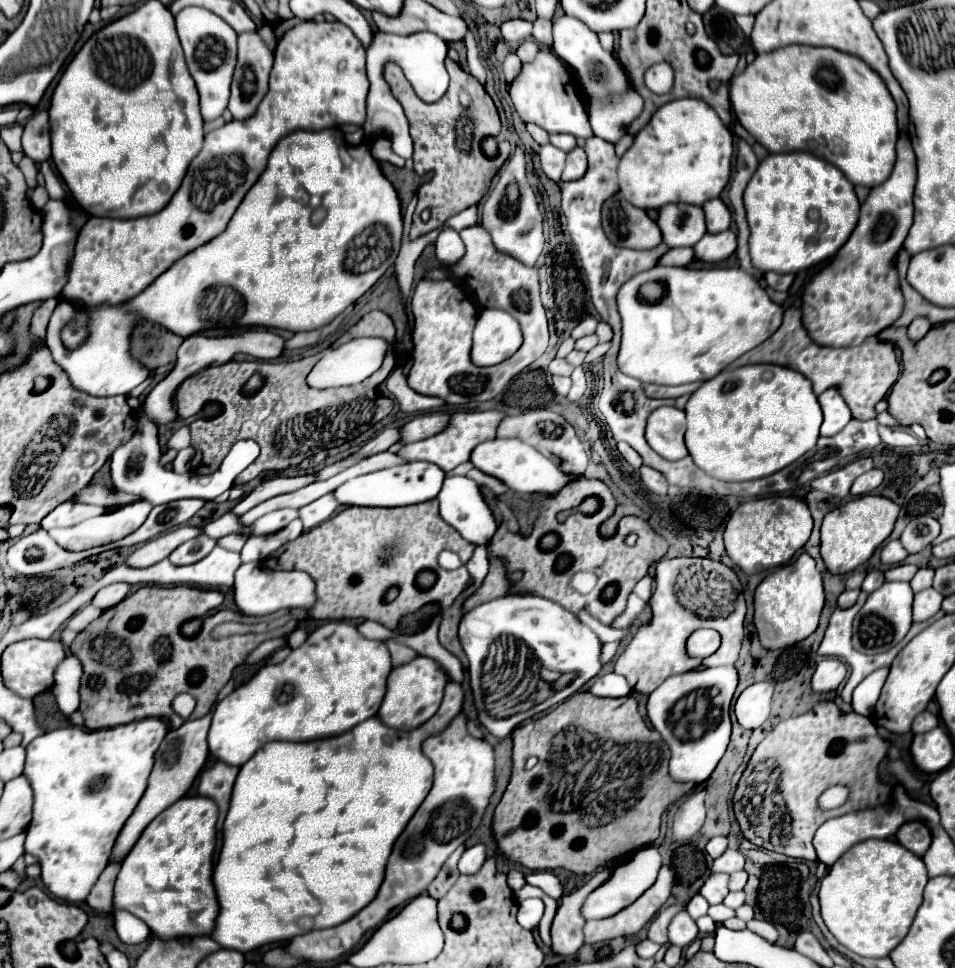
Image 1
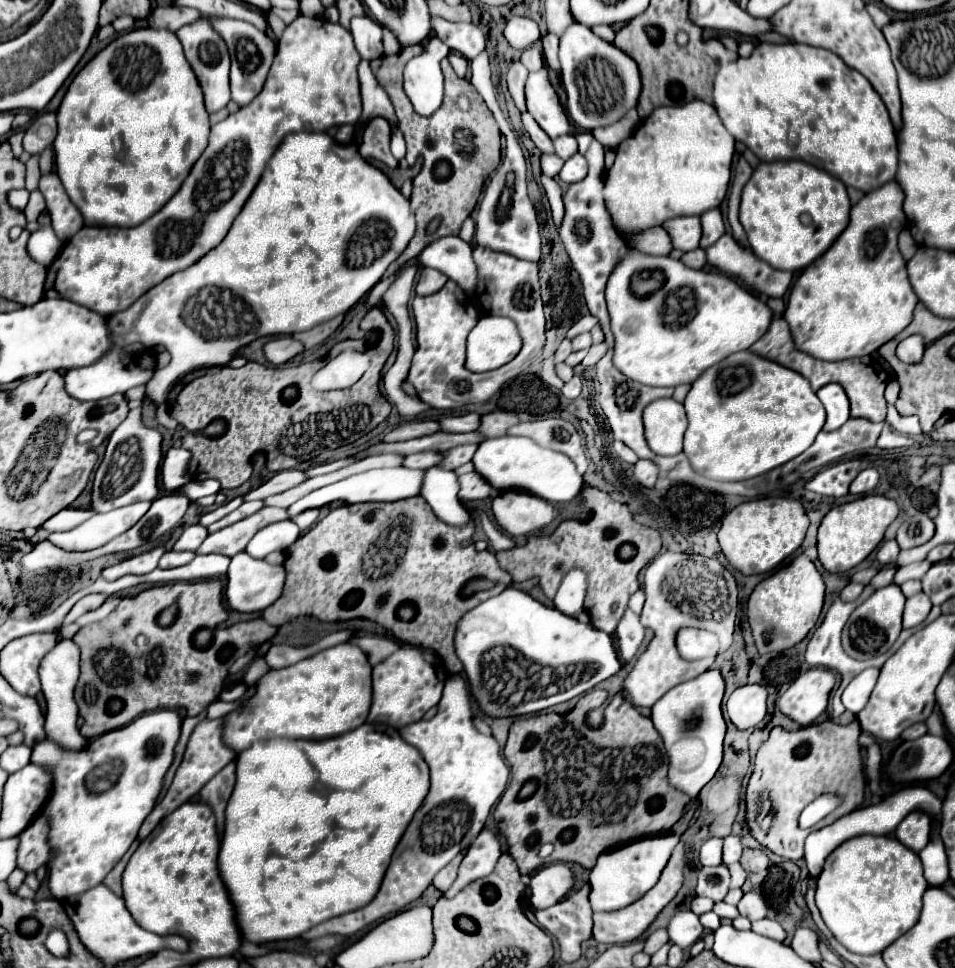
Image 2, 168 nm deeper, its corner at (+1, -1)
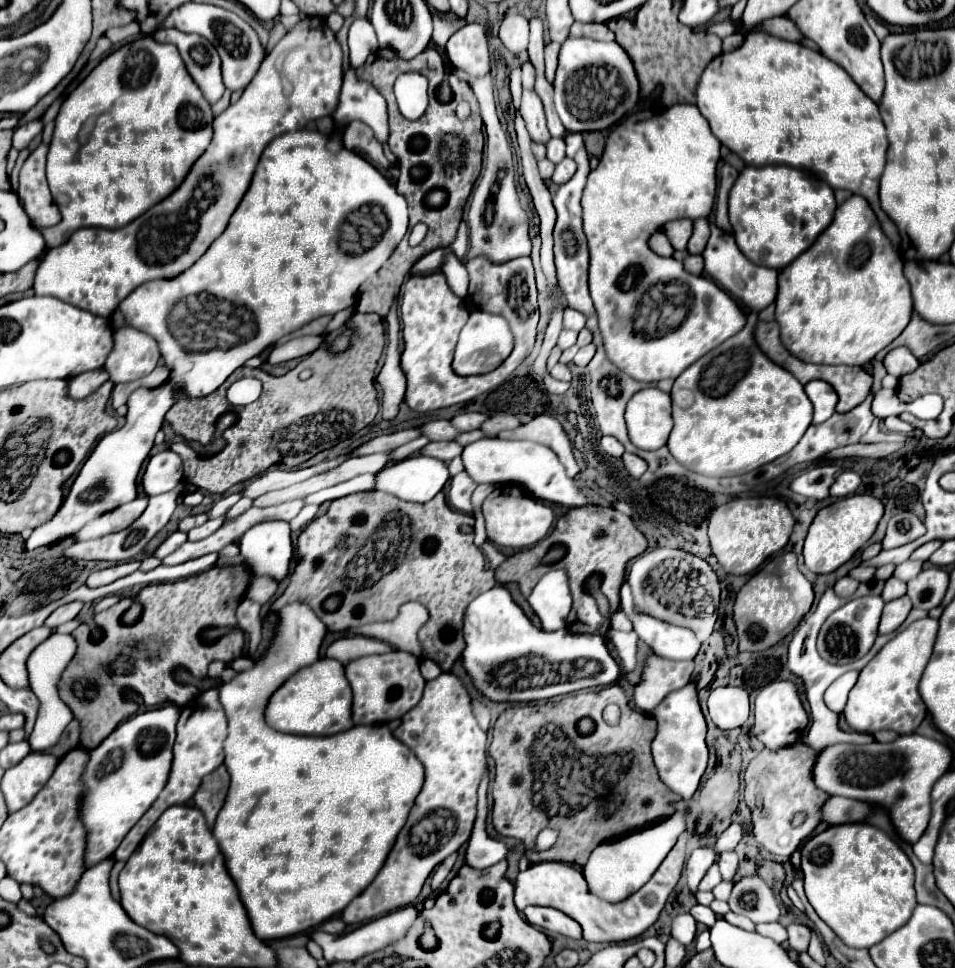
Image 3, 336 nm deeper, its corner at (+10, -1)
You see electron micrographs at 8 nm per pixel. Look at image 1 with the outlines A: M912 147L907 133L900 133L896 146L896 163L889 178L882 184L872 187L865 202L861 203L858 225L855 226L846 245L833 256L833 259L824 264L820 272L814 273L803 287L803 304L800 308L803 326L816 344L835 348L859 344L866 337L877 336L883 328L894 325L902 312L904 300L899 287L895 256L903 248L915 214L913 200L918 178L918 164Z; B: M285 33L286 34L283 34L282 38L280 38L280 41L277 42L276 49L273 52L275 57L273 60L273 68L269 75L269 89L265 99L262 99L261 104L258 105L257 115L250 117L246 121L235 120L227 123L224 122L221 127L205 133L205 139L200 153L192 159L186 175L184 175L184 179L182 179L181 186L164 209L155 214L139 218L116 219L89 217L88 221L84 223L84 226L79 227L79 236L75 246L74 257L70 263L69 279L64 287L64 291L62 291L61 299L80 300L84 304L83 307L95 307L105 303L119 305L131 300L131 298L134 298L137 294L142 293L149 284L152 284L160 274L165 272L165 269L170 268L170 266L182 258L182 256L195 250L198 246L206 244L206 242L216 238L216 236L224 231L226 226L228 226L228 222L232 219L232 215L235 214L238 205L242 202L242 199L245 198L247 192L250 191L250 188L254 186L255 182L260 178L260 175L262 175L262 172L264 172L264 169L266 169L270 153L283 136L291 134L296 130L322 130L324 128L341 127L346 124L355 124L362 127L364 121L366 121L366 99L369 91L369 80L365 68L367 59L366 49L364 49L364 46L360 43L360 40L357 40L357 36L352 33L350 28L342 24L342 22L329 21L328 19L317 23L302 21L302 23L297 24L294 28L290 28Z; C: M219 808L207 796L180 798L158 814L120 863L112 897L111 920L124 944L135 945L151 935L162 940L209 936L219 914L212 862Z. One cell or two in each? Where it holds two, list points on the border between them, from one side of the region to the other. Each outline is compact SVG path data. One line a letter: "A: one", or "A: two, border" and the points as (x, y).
A: one
B: one
C: two, border (111, 914), (119, 909), (133, 913), (148, 926), (151, 934)

